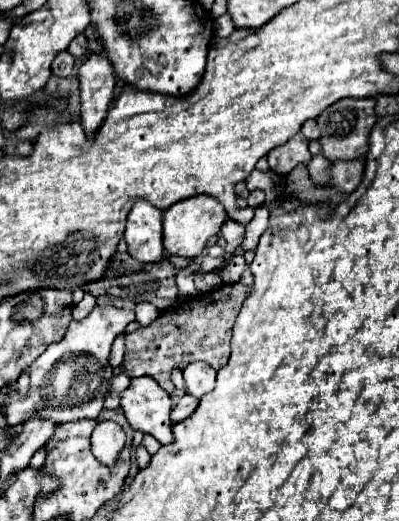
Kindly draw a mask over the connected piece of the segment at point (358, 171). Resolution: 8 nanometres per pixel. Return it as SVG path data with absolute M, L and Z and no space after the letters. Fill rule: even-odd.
M358 158L358 160L348 160L348 162L334 162L330 172L332 172L332 186L350 194L354 192L354 188L358 188L358 184L362 182L362 172L364 172L364 164L366 158Z

